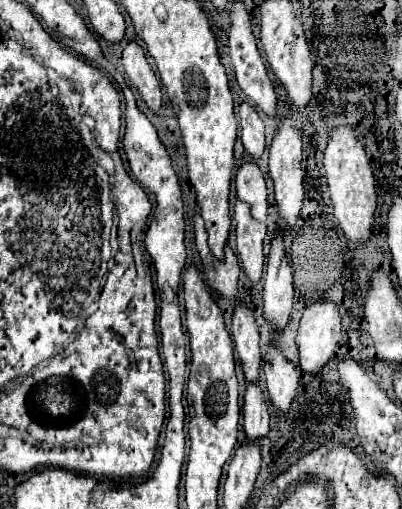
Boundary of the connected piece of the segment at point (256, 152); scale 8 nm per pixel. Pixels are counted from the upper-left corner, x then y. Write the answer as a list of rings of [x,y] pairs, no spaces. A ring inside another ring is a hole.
[[[242,103],[238,109],[238,119],[242,127],[242,143],[246,153],[252,157],[256,163],[260,155],[264,153],[264,123],[258,117],[256,109],[250,107],[248,103]]]

